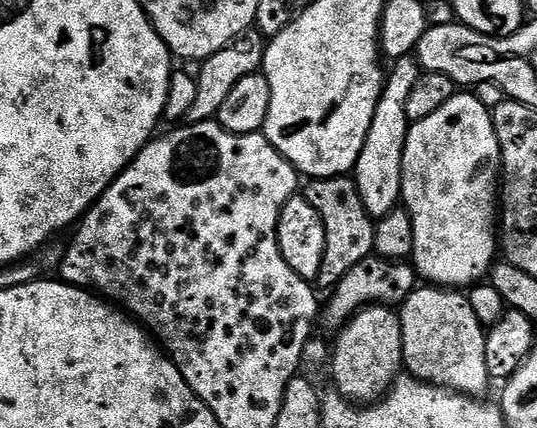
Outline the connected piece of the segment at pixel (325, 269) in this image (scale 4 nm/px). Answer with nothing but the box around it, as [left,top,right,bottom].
[303,176,375,291]

